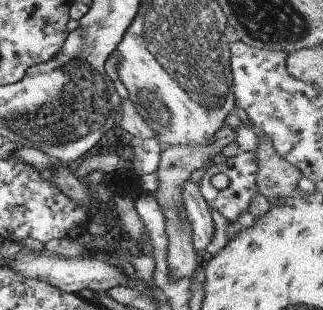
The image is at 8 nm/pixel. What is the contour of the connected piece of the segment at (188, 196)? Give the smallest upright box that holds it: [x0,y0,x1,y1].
[181,180,213,250]

